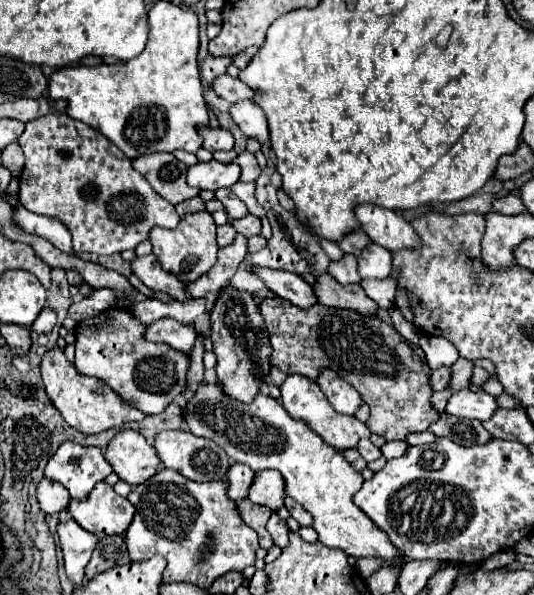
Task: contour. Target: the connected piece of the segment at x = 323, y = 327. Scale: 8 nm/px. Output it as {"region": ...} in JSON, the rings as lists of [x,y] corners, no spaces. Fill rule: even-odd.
{"region":[[[265,297],[259,305],[273,347],[271,367],[291,375],[303,375],[317,381],[321,369],[329,369],[353,385],[363,401],[369,405],[371,415],[367,427],[371,433],[385,437],[387,441],[403,441],[409,433],[427,431],[427,427],[439,419],[439,413],[431,407],[431,387],[429,387],[429,367],[425,367],[425,355],[421,349],[409,345],[389,323],[383,323],[377,317],[365,317],[353,309],[329,309],[325,305],[313,305],[309,309],[297,309],[285,299]]]}

